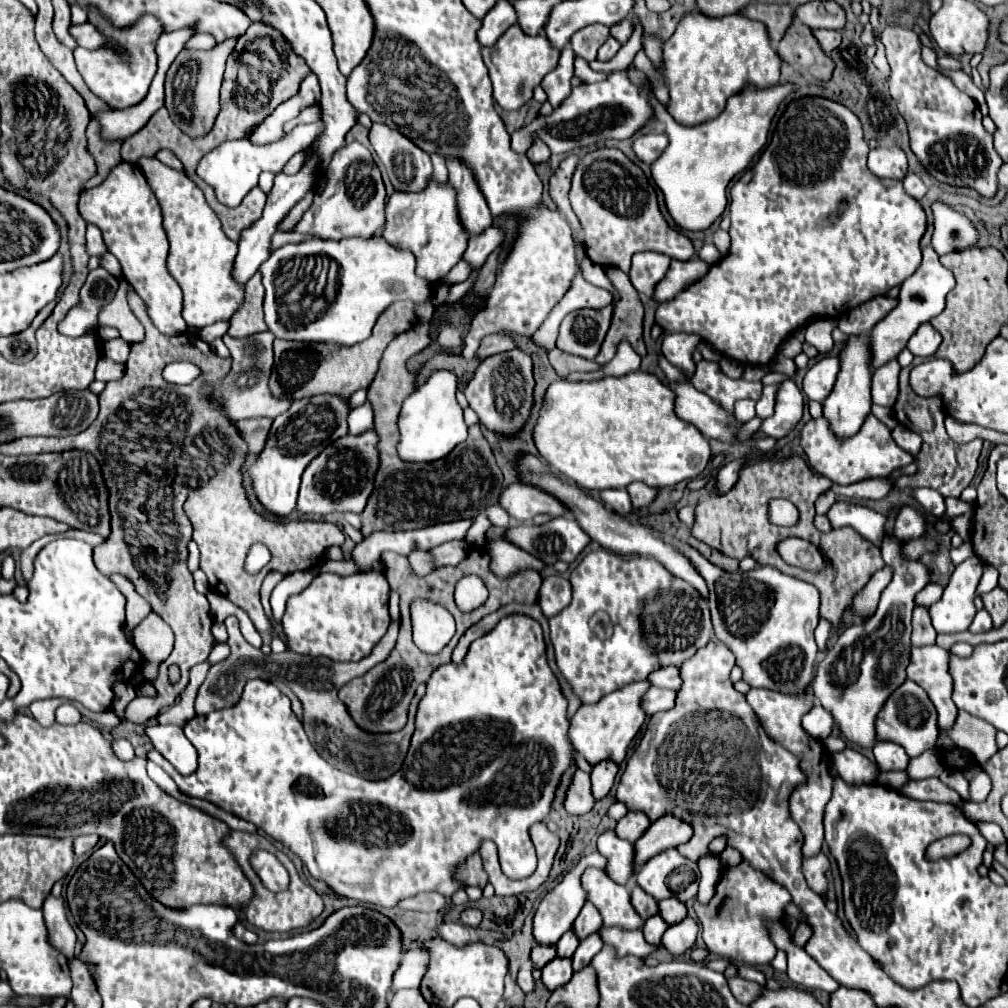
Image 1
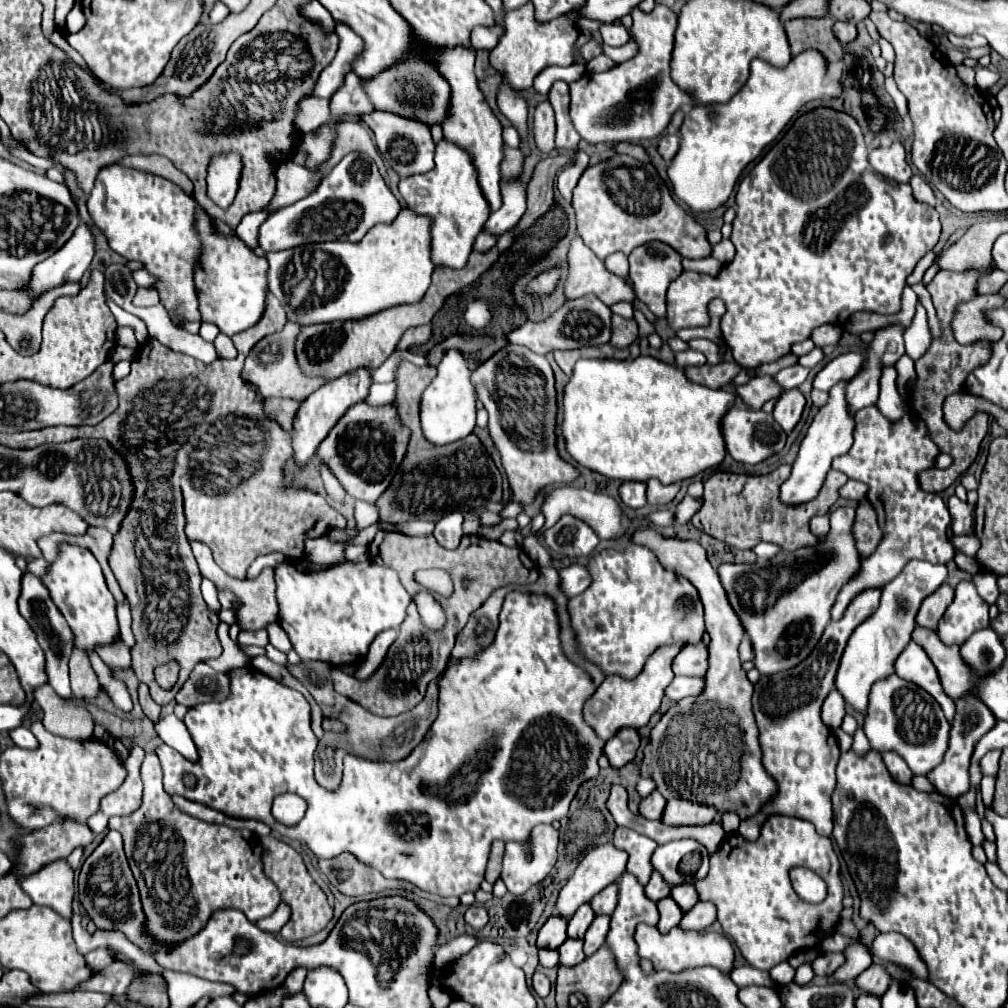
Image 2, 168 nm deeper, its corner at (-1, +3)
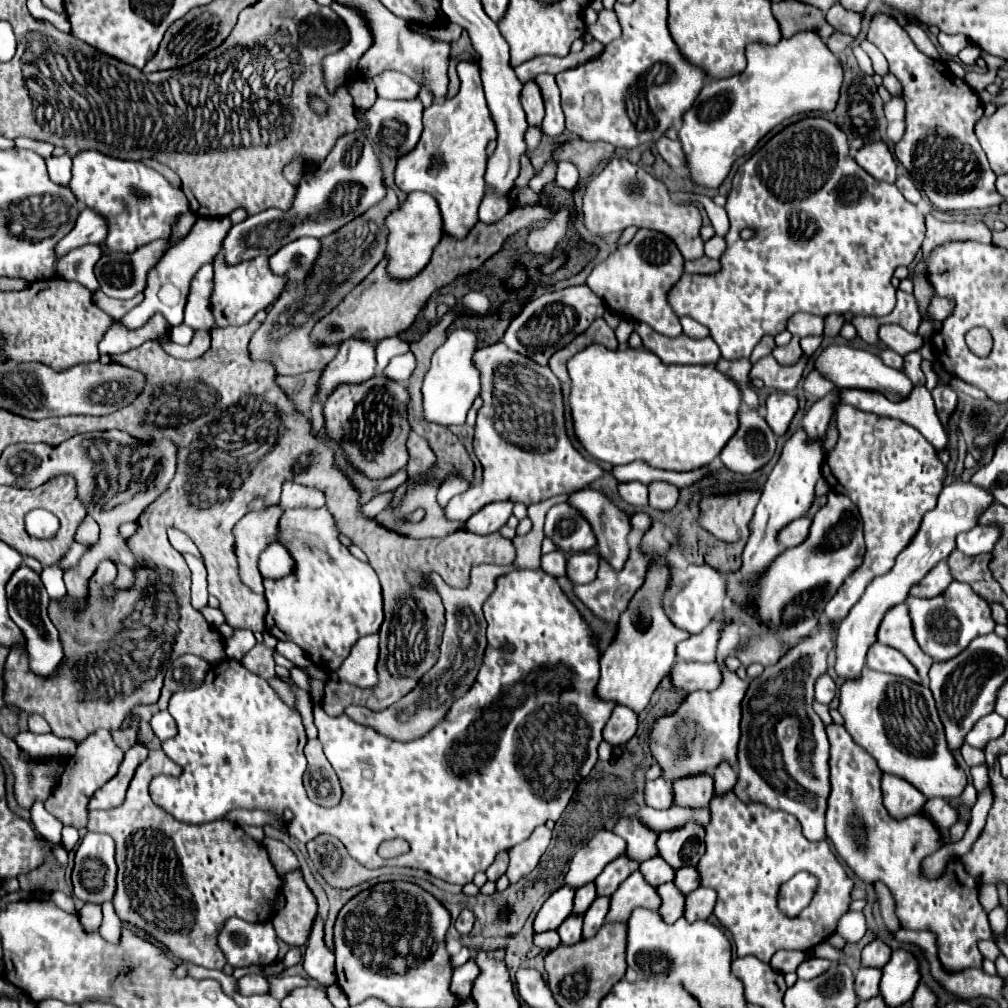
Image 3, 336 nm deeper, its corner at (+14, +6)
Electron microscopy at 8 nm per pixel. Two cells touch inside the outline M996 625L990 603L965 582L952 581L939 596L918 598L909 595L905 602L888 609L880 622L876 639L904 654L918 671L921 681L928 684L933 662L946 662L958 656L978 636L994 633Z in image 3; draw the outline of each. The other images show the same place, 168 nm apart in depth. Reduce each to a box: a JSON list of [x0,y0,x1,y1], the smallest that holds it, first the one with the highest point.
[[905,581,997,662],[876,602,933,684]]

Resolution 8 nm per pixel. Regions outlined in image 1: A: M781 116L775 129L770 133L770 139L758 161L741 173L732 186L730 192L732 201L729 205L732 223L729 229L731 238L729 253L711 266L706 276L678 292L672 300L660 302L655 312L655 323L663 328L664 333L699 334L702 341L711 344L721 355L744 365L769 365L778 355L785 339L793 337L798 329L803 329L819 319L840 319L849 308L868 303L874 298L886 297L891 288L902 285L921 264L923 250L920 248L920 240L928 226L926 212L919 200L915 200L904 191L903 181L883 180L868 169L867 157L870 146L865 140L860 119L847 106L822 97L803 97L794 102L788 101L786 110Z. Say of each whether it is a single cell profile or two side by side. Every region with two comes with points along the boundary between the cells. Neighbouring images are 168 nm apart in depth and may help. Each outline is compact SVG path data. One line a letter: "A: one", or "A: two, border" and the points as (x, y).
A: one

